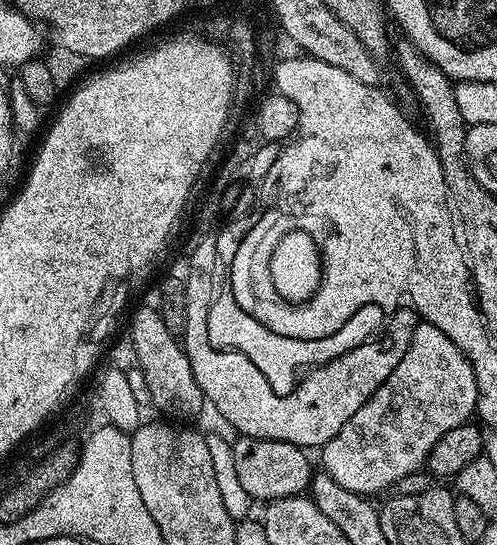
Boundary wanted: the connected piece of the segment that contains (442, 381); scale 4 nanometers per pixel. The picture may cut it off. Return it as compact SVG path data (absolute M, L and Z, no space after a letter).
M423 320L417 321L410 336L409 347L406 348L406 356L398 360L398 368L390 372L390 376L378 387L342 424L342 438L336 438L346 442L348 438L348 456L360 456L364 458L364 464L350 464L348 458L348 470L344 470L342 478L352 478L356 482L356 488L360 488L360 494L373 496L380 494L383 490L388 490L391 486L399 484L403 478L408 478L416 469L423 467L427 463L430 452L436 444L454 428L465 425L470 416L477 413L480 401L480 383L478 381L478 370L474 362L463 354L458 345L454 343L441 328L434 328L434 324Z

